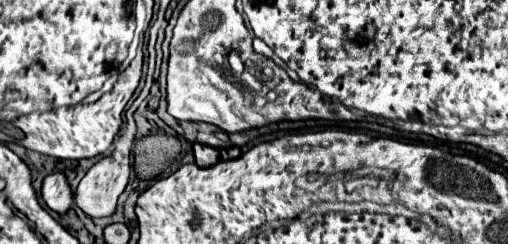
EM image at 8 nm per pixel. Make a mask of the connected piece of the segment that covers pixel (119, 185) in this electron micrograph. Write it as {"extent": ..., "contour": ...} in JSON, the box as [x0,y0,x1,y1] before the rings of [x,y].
{"extent":[75,127,137,217],"contour":[[[125,127],[125,132],[117,138],[115,149],[109,157],[103,157],[101,161],[97,161],[87,173],[85,177],[79,181],[79,187],[75,191],[75,205],[89,217],[109,217],[113,215],[115,207],[117,207],[117,199],[123,193],[123,189],[127,187],[129,181],[129,157],[131,157],[131,145],[135,140],[137,128]]]}

